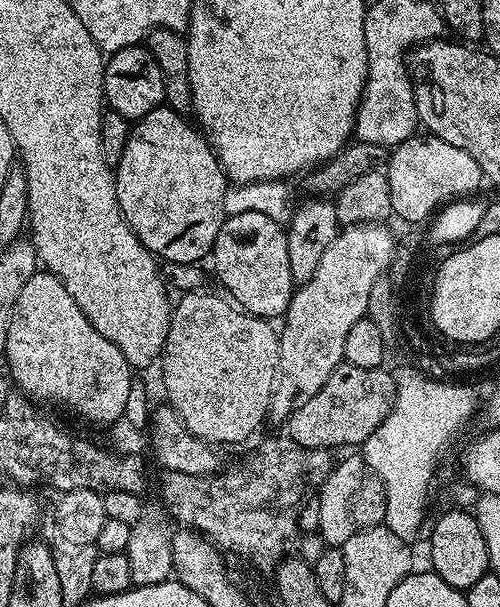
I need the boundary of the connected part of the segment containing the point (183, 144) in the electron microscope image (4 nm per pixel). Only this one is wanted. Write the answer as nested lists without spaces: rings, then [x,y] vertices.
[[[162,106],[148,112],[142,120],[138,120],[132,125],[129,141],[123,150],[123,158],[117,163],[115,169],[117,197],[123,218],[131,226],[131,230],[139,238],[139,242],[143,242],[143,246],[148,252],[152,252],[154,256],[170,264],[197,264],[201,262],[204,256],[206,259],[213,251],[213,243],[215,238],[219,238],[221,224],[225,221],[227,215],[227,209],[225,209],[225,184],[227,185],[225,171],[221,169],[221,163],[217,160],[216,152],[209,147],[209,141],[192,123],[189,125],[185,119],[186,117],[182,113],[168,106]]]

